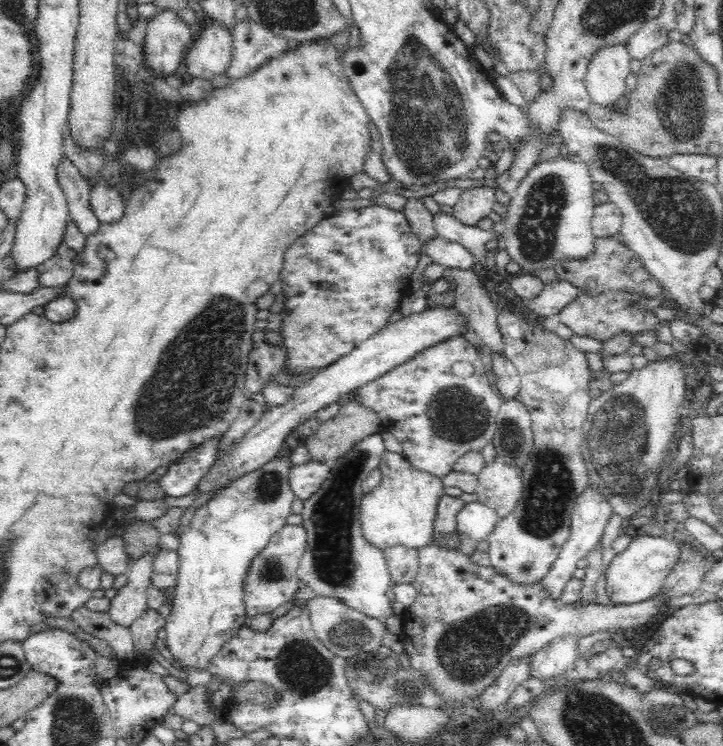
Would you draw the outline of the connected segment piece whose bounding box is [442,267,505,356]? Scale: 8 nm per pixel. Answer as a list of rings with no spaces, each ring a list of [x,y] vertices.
[[[444,267],[442,279],[456,283],[455,309],[465,318],[467,327],[473,330],[492,353],[505,356],[502,333],[497,327],[499,310],[488,292],[480,284],[472,269]]]

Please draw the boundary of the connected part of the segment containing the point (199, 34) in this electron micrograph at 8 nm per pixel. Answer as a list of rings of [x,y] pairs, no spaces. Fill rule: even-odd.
[[[206,18],[195,34],[192,47],[185,53],[187,74],[208,81],[226,75],[232,62],[231,33],[221,24]]]

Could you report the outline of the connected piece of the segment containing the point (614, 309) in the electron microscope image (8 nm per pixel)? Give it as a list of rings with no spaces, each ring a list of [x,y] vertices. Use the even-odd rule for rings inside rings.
[[[606,292],[596,297],[586,297],[583,293],[572,300],[559,312],[560,322],[568,326],[576,336],[588,336],[588,338],[606,341],[620,332],[628,332],[631,335],[650,327],[660,326],[660,320],[650,311],[635,311],[626,307],[629,300],[644,299],[640,295],[620,292]]]

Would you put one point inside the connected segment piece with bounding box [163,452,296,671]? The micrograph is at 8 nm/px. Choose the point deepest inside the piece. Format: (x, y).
(224, 535)

